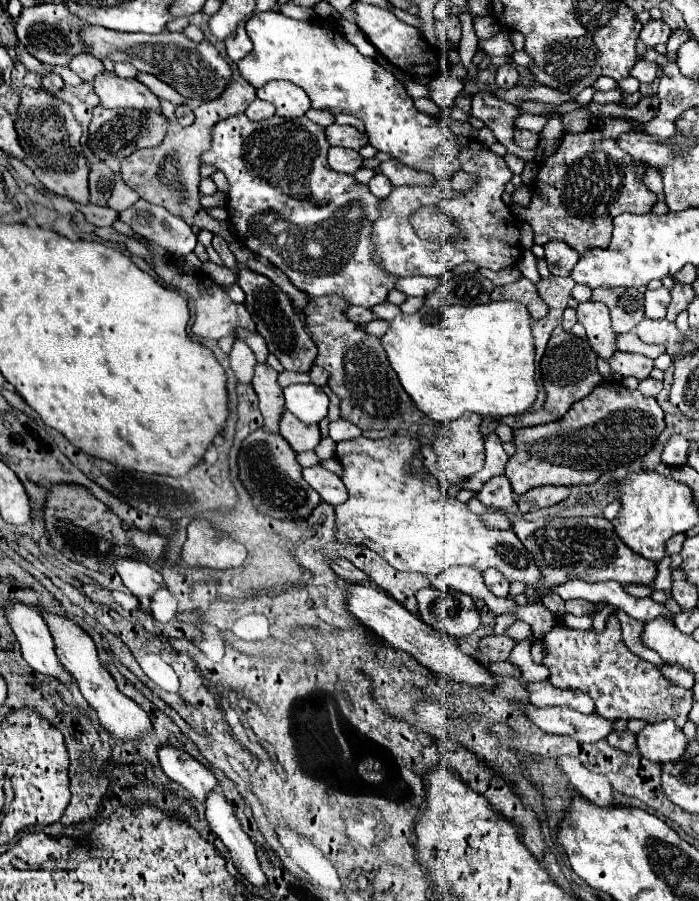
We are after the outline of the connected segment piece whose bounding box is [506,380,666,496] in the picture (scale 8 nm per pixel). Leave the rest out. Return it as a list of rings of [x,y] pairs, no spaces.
[[[602,382],[598,384],[584,400],[578,400],[558,422],[532,426],[514,432],[516,454],[506,464],[506,478],[512,480],[516,496],[526,494],[536,486],[582,486],[596,482],[602,474],[630,464],[636,458],[652,450],[658,436],[666,428],[664,412],[658,406],[656,398],[646,398],[638,390],[628,390],[620,382]]]

